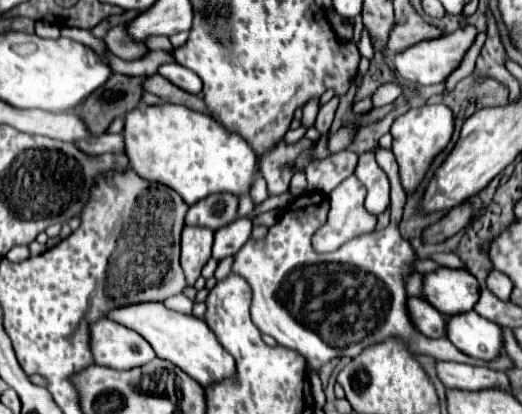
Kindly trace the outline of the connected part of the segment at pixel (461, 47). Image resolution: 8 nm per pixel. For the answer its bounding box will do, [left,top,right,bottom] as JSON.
[393,25,477,85]

